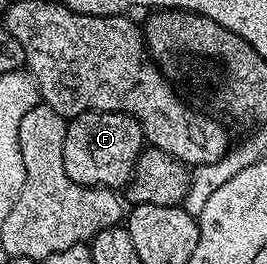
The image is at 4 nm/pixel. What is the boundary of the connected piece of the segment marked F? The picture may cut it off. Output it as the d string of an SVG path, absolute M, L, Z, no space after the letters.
M84 112L72 117L65 129L63 141L63 166L67 170L67 178L71 178L84 188L124 189L135 170L135 162L141 157L146 144L141 123L122 112Z

